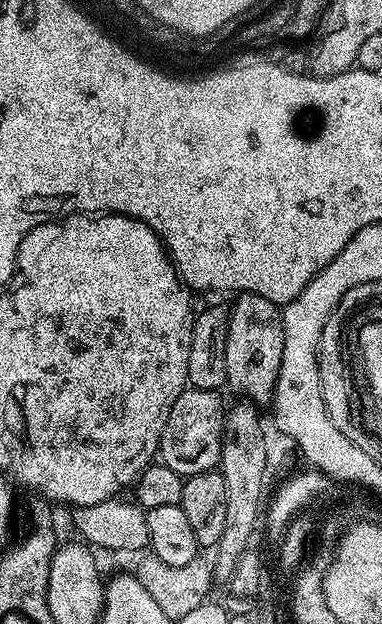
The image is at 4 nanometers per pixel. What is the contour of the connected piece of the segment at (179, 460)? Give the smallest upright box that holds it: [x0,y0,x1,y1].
[159,389,226,477]

